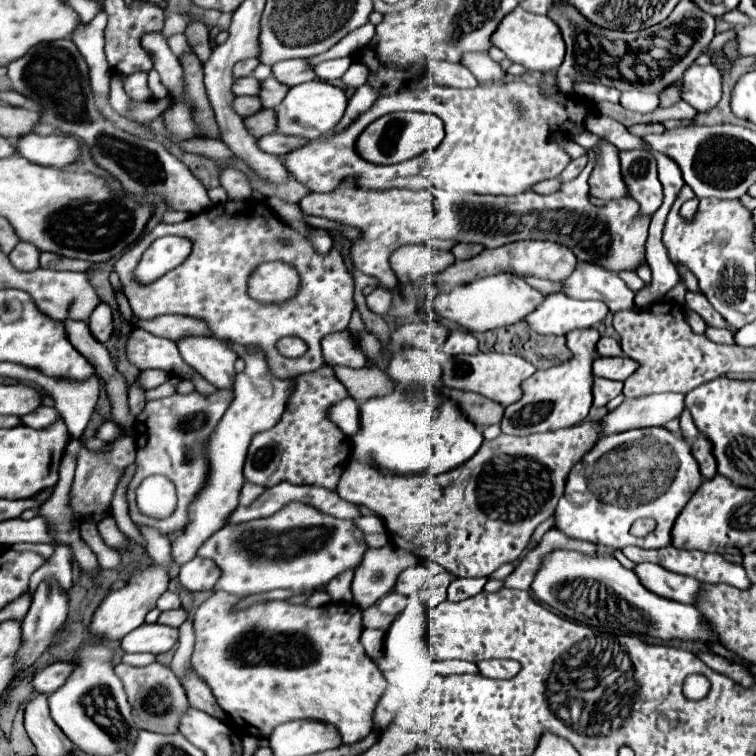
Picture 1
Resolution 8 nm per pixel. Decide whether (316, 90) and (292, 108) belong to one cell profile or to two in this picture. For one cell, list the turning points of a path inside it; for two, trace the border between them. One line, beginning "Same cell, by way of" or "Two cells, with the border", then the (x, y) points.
Same cell, by way of (308, 105)

